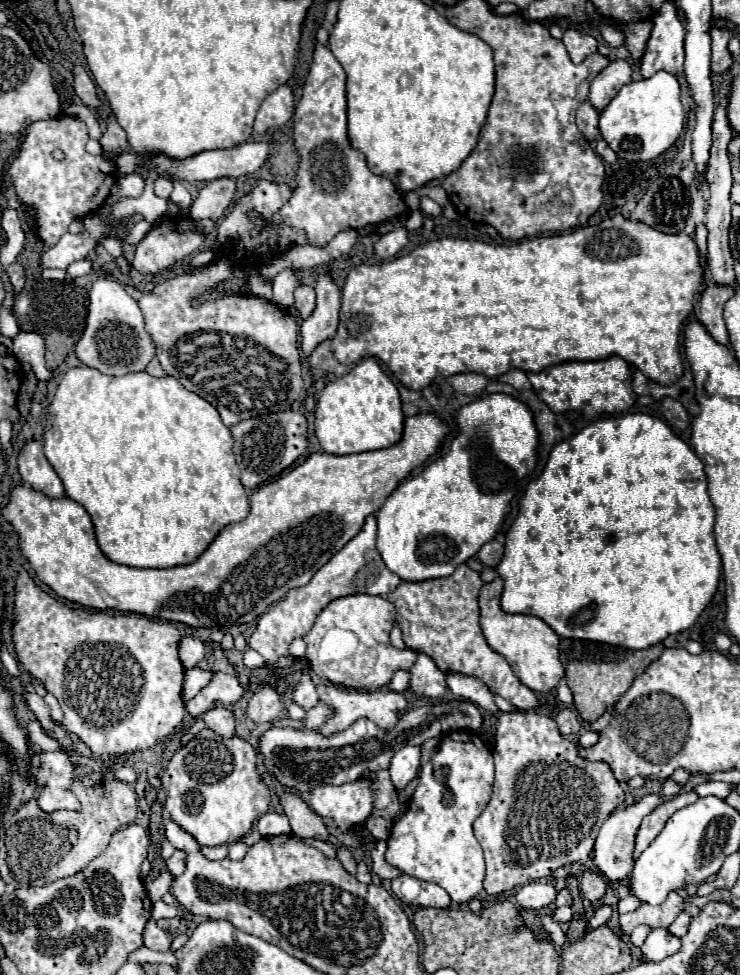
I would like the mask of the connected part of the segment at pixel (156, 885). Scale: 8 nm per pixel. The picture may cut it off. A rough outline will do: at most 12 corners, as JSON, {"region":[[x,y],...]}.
{"region":[[164,870],[146,886],[148,898],[158,900],[170,890],[172,874]]}

